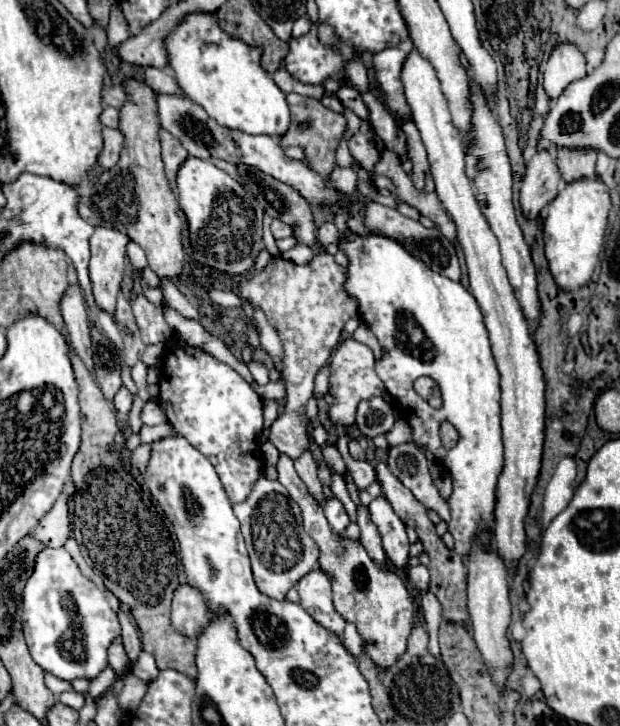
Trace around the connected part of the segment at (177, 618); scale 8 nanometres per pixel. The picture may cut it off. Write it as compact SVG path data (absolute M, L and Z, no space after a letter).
M182 584L172 600L172 626L178 634L196 640L208 626L210 614L200 598L200 592L188 584Z

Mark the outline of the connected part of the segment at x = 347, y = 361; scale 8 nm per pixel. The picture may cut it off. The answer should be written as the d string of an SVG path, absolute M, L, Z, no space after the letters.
M346 338L332 354L330 358L330 396L334 398L334 404L328 406L328 416L334 424L348 428L354 424L356 406L360 400L368 400L372 396L382 396L384 384L374 372L374 352L366 346L356 342L354 338Z

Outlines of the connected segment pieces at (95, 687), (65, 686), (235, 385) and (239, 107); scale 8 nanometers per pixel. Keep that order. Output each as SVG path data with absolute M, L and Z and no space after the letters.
M108 668L108 670L104 670L104 674L100 674L100 678L96 678L96 680L90 682L86 694L92 696L92 698L98 698L110 686L112 680L114 680L114 672L112 672L112 668Z
M46 674L46 686L48 686L54 694L60 694L60 692L68 692L68 690L72 690L72 686L70 686L66 680L60 680L60 678L56 678L54 674Z
M174 342L166 350L158 384L168 422L212 462L230 502L242 502L260 478L264 464L260 454L262 398L230 366L184 342Z
M196 14L192 22L184 22L184 26L168 38L168 54L182 92L200 104L220 126L278 138L286 134L290 126L286 94L260 66L260 50L224 34L224 30L216 26L214 14Z

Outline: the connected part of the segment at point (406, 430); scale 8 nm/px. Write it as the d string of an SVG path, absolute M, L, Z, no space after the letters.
M402 418L394 424L394 430L390 432L390 446L398 446L398 444L404 444L404 442L410 442L412 440L412 430L408 426L408 422L404 422Z

